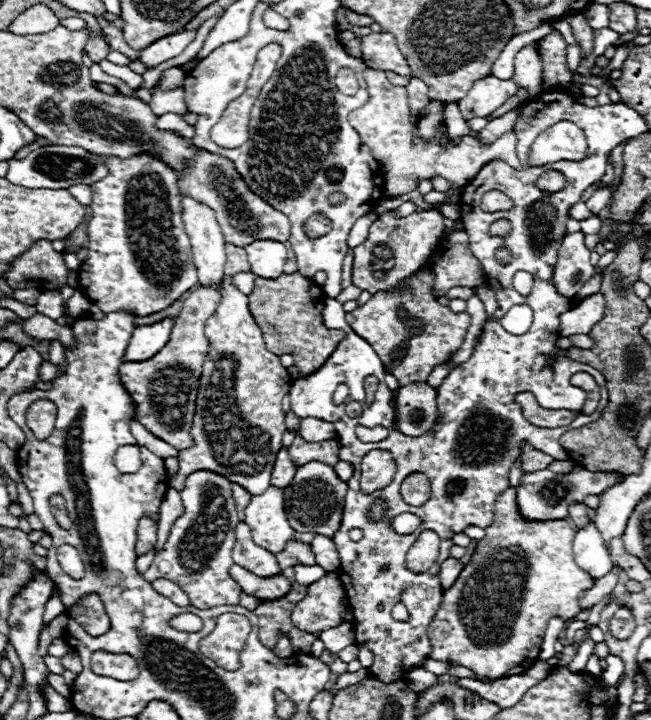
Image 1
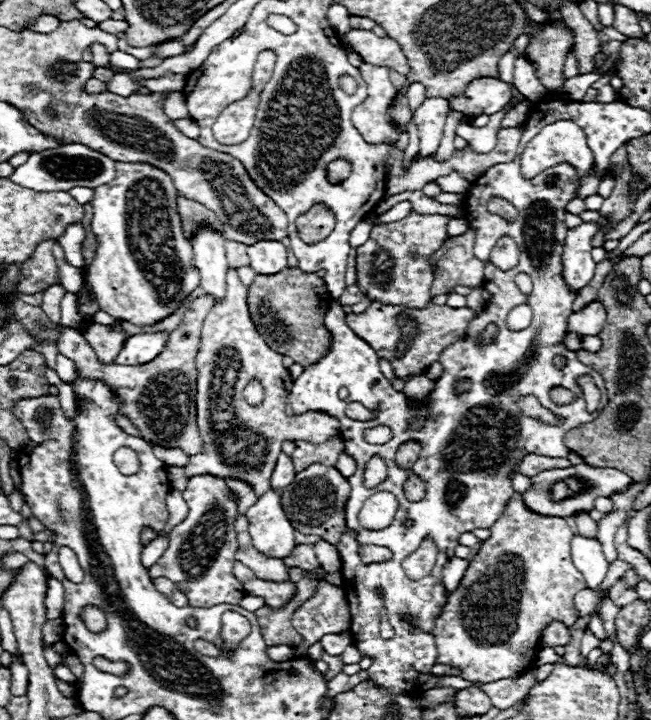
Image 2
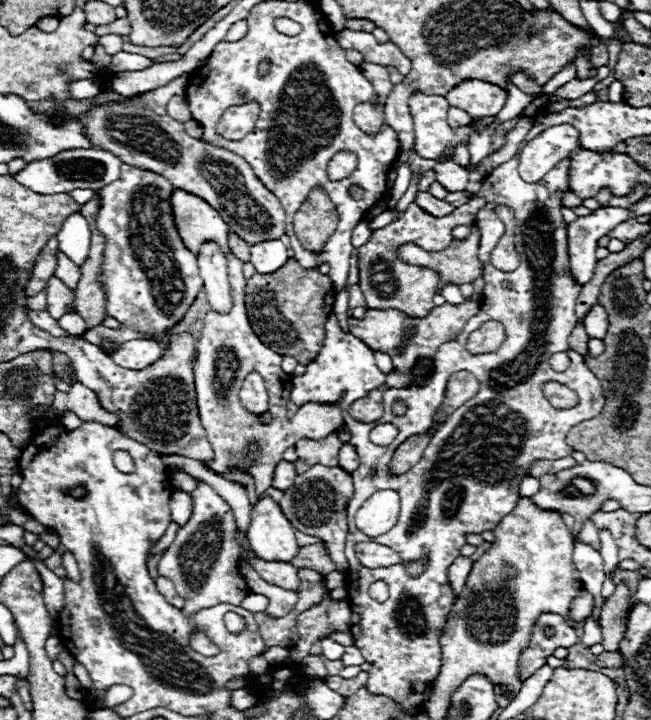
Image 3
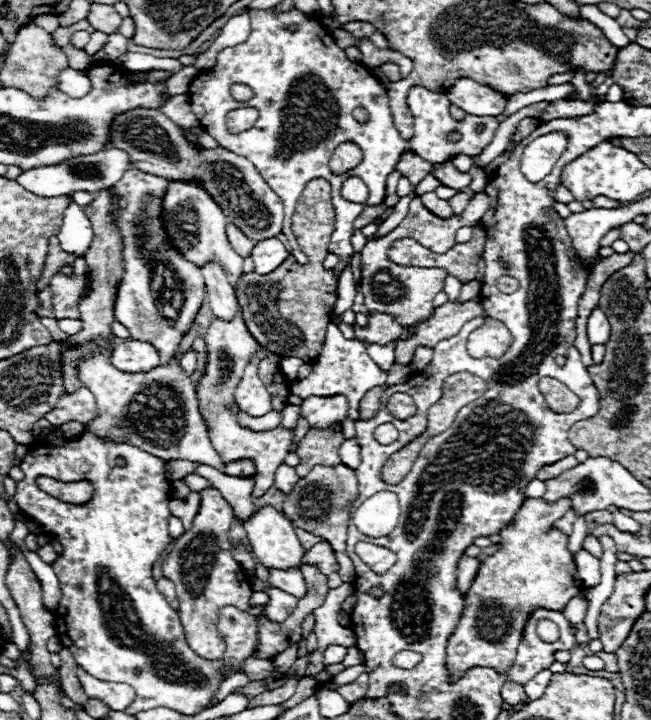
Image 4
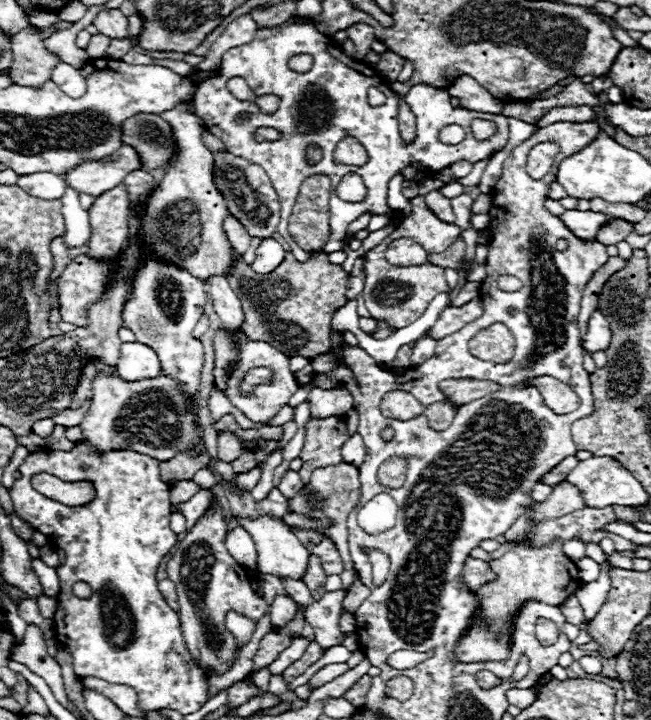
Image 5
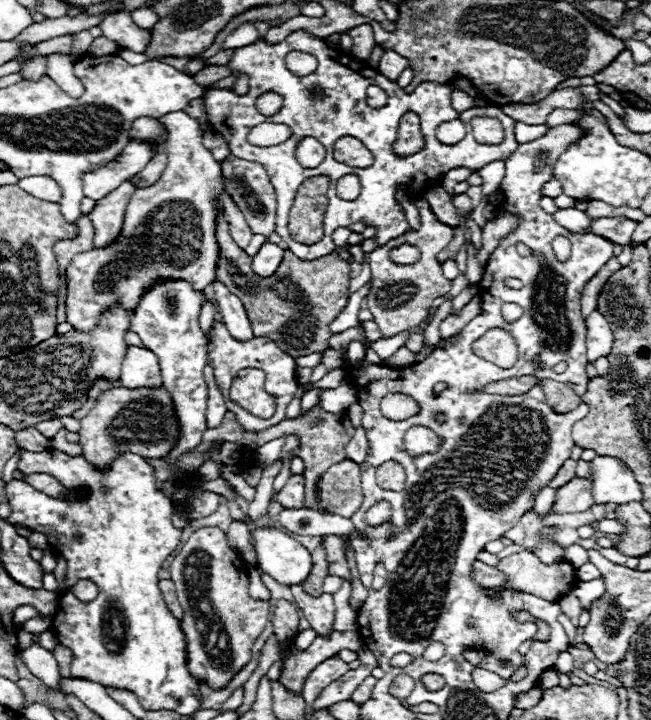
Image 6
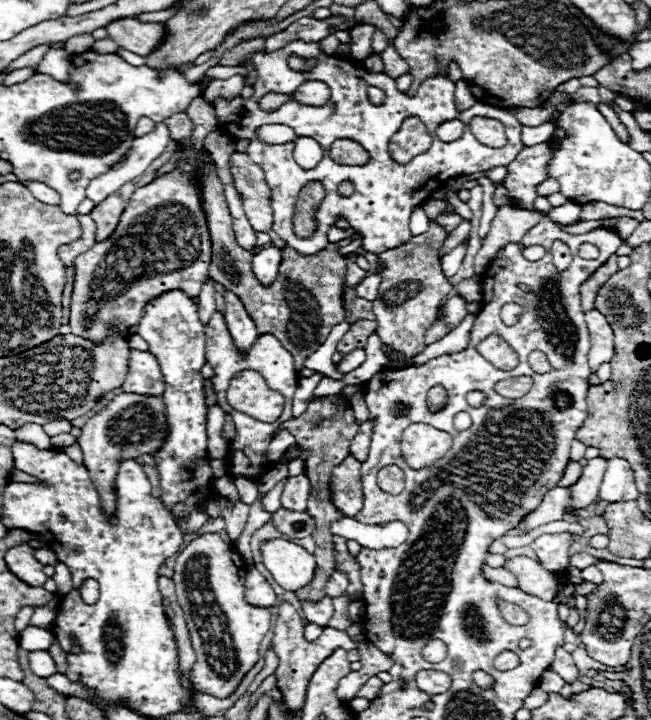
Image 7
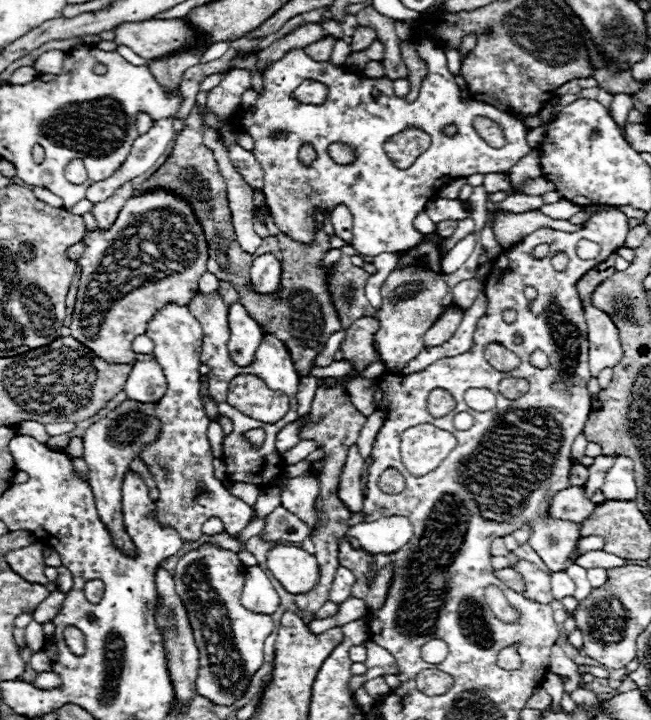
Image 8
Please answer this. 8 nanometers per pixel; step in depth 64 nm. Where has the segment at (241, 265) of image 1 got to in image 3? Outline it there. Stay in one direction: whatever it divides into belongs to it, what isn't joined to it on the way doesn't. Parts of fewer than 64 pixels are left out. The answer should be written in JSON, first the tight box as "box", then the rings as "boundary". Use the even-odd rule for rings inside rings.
{"box":[228,232,250,262],"boundary":[[[228,232],[228,246],[232,248],[232,252],[236,252],[236,256],[240,256],[240,260],[244,262],[250,260],[250,244],[236,236],[234,232]]]}

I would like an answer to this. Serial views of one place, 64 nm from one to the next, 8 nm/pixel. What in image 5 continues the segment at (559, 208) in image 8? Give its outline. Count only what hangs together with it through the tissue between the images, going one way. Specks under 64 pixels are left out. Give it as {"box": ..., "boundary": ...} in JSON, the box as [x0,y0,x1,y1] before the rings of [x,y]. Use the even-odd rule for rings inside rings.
{"box":[558,210,610,240],"boundary":[[[566,210],[564,214],[558,216],[564,226],[574,234],[580,236],[584,240],[594,240],[596,238],[596,230],[610,220],[610,216],[606,214],[598,214],[598,212],[582,212],[582,210]]]}

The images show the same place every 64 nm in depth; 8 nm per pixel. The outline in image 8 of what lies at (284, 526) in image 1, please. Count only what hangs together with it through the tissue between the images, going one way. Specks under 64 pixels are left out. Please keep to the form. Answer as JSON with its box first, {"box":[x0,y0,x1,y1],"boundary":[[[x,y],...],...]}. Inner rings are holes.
{"box":[268,546,320,594],"boundary":[[[274,546],[268,554],[268,570],[290,594],[306,594],[320,580],[316,558],[296,546]]]}

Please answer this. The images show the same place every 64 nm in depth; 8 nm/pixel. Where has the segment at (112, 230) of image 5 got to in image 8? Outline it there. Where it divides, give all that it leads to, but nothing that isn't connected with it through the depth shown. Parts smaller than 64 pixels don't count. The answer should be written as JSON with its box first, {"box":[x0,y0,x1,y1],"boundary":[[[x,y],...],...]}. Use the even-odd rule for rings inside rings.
{"box":[92,182,134,228],"boundary":[[[130,182],[122,184],[108,200],[92,206],[92,214],[94,214],[96,222],[98,222],[98,228],[110,228],[114,224],[120,208],[132,196],[132,192],[134,192],[134,186]]]}

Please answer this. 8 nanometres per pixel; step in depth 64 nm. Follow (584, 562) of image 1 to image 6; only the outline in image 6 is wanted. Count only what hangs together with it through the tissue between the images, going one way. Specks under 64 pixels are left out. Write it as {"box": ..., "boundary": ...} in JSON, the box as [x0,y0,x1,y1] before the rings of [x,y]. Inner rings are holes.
{"box":[576,562,600,582],"boundary":[[[586,562],[584,566],[580,566],[580,568],[576,570],[576,576],[578,576],[580,580],[588,582],[588,580],[596,580],[596,578],[600,578],[600,572],[598,572],[598,568],[596,568],[592,562]]]}

